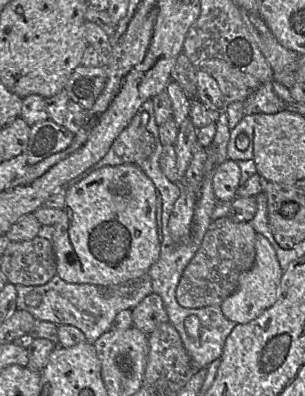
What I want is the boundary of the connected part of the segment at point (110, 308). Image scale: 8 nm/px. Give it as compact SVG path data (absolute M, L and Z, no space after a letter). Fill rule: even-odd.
M58 275L41 286L16 286L17 309L28 311L37 321L48 321L60 325L72 325L80 329L85 340L94 344L101 335L113 327L116 315L124 310L132 310L146 296L153 292L151 281L143 278L133 286L128 296L106 297L100 286L93 284L73 284L62 280Z

